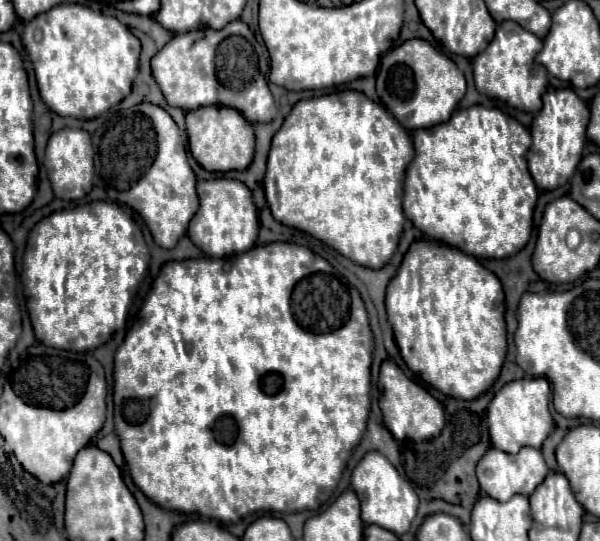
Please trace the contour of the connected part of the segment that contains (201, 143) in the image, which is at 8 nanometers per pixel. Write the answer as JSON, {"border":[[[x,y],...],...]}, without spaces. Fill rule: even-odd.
{"border":[[[202,106],[186,112],[186,132],[194,160],[208,172],[244,170],[254,158],[254,128],[236,110],[228,106]]]}

